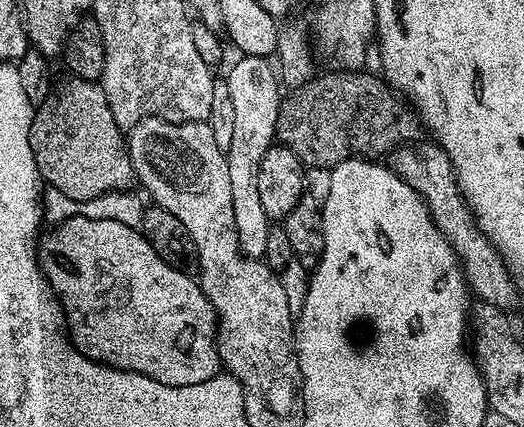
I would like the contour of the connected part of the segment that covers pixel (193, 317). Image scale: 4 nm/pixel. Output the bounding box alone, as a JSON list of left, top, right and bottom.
[35,214,222,386]

